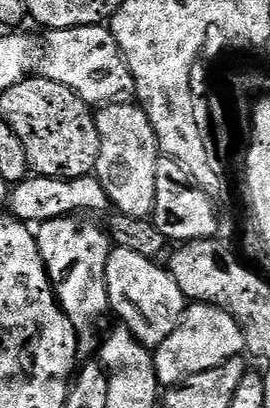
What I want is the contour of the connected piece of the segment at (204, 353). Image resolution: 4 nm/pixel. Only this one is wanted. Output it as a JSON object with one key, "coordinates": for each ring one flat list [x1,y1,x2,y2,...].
{"coordinates":[[208,303,188,306,179,328,159,347,154,348,155,375,164,388,175,386,185,381,185,377,193,377,193,373,205,373,205,369,213,369,235,355,243,355,243,334,237,321,220,307,210,307]]}

